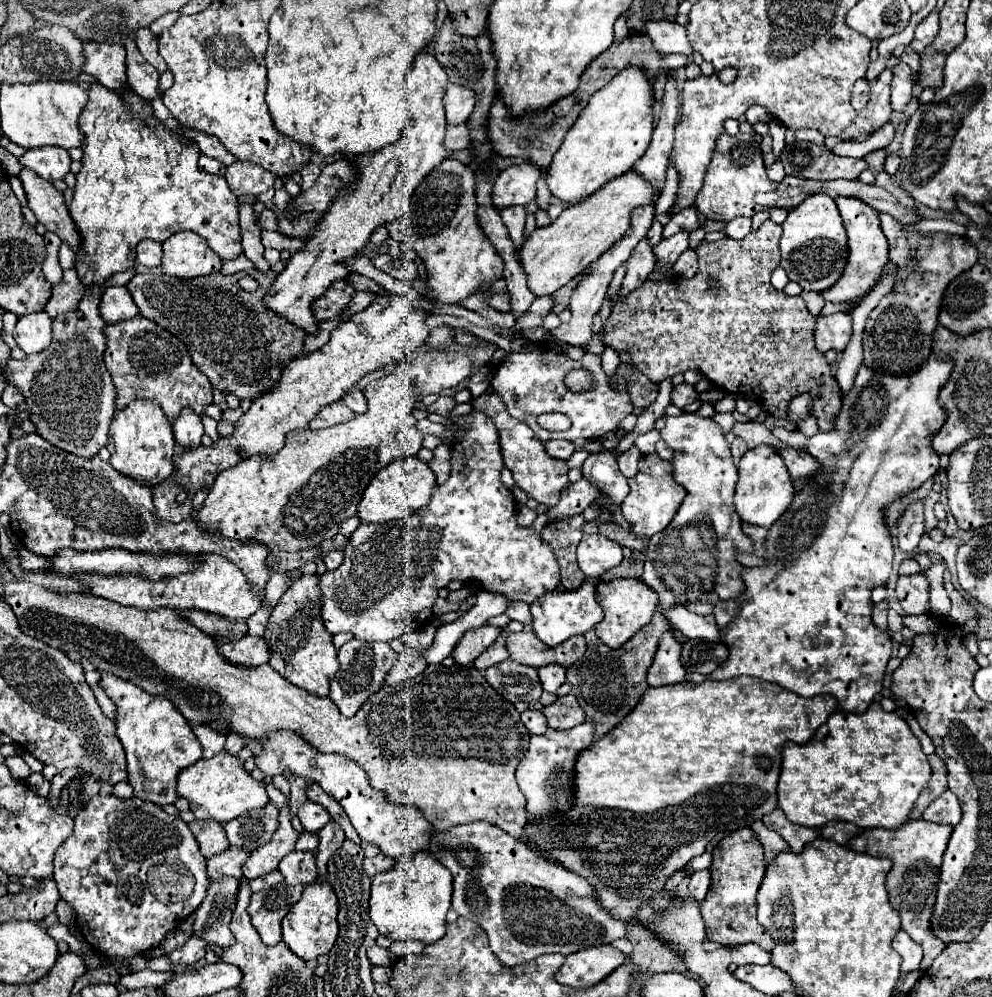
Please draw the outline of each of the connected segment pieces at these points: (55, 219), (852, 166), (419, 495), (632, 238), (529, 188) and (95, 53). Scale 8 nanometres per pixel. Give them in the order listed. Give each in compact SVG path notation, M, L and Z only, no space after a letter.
M25 167L17 175L27 195L27 203L33 209L37 221L47 227L47 231L59 235L73 251L79 249L79 233L75 231L75 223L67 211L63 195L45 179L39 179L35 171L27 171Z
M797 141L783 149L781 163L787 175L801 179L857 179L863 169L867 169L865 159L837 157L823 145Z
M403 457L395 459L375 479L369 483L369 487L363 493L363 499L357 507L357 517L367 523L383 523L391 519L405 519L425 507L431 501L431 493L435 487L435 475L429 469L429 465L417 457Z
M647 203L647 207L637 207L637 209L633 211L633 215L631 215L631 227L623 233L623 237L621 237L613 247L609 247L595 263L591 263L591 267L583 273L583 279L579 281L579 285L577 285L577 289L575 289L571 301L569 301L569 309L571 309L573 317L571 317L569 323L559 325L559 327L553 331L553 337L555 337L555 339L565 341L567 345L573 345L573 347L581 347L581 349L585 349L585 347L589 345L589 341L591 341L591 337L593 337L593 317L595 317L595 315L599 313L599 309L601 309L601 303L603 303L603 299L605 299L607 287L609 287L609 283L611 283L611 279L613 279L613 273L615 273L615 269L617 269L619 265L623 265L623 263L629 259L631 251L635 249L635 243L639 243L639 239L647 237L647 231L649 231L649 227L651 227L651 223L653 223L653 213L655 213L655 203Z
M533 163L511 165L499 173L493 185L493 205L501 211L513 205L525 207L535 199L535 183L541 177L541 169Z
M85 43L83 49L85 49L85 59L87 59L83 71L97 77L101 85L105 85L121 95L129 87L127 79L125 79L125 47L109 45L109 43Z

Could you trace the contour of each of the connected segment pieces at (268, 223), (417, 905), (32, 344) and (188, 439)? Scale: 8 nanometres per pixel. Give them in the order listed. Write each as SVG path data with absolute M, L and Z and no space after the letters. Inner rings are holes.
M265 209L265 211L263 211L259 217L257 217L257 225L259 225L261 229L277 231L277 221L275 221L273 211Z
M411 853L409 857L399 859L393 869L373 877L369 917L379 933L391 941L419 939L425 945L431 945L445 935L445 915L451 907L451 893L453 877L449 869L429 853Z
M45 311L19 317L13 329L13 337L17 347L27 355L43 351L51 343L51 317Z
M181 411L181 415L173 421L173 435L181 449L187 447L199 447L203 437L203 425L201 415L195 415L195 411Z

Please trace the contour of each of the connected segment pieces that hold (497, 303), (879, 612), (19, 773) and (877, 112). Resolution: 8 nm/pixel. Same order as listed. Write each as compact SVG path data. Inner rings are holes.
M493 293L493 295L487 297L489 307L493 307L495 311L501 311L501 313L509 313L511 311L509 301L511 301L511 297L507 293Z
M877 603L872 610L872 619L875 621L875 625L877 627L881 627L883 631L887 631L887 603L883 605L883 603ZM881 607L881 609L879 609Z
M7 757L7 759L5 759L5 765L7 765L7 767L9 767L9 771L15 775L15 779L19 777L19 779L23 779L23 781L25 781L25 779L33 773L21 757Z
M891 69L881 71L881 75L869 83L869 103L863 111L857 113L855 123L839 135L841 141L855 141L863 135L871 135L879 131L891 117L891 105L889 105L889 91L891 91Z

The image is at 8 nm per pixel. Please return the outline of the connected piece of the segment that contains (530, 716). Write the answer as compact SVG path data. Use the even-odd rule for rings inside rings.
M529 709L529 711L521 713L521 721L529 729L529 733L533 733L533 735L543 735L547 731L547 719L541 711Z

